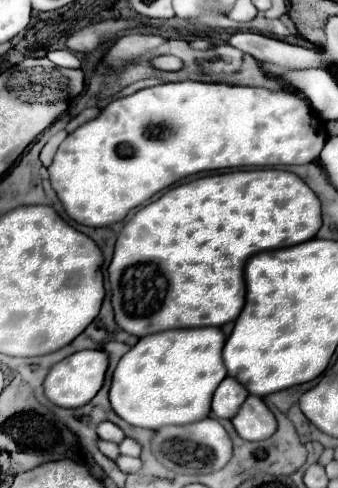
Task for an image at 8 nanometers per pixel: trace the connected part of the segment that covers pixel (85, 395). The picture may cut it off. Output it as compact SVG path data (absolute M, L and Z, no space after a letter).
M78 351L66 359L62 359L60 363L56 363L50 373L46 375L44 381L44 393L46 397L60 405L60 407L80 407L84 403L88 403L102 387L104 383L104 375L108 371L108 353L106 351Z

